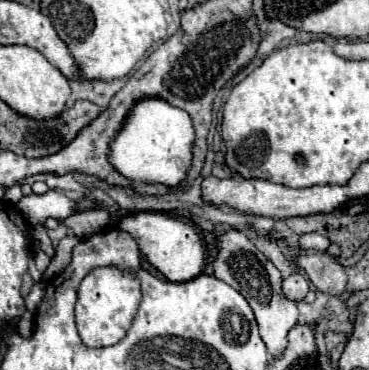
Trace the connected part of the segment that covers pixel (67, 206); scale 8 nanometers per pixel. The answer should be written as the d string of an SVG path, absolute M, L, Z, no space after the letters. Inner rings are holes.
M49 190L43 196L35 196L35 194L23 196L17 208L29 224L45 224L47 218L65 220L77 212L75 200L67 198L63 192L57 190Z

